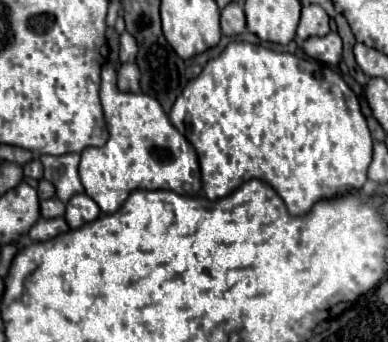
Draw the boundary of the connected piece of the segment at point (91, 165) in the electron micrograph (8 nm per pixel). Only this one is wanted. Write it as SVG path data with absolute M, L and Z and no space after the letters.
M110 62L102 68L100 102L104 108L110 138L100 148L84 148L80 160L80 180L86 194L100 206L104 214L112 214L122 206L132 190L172 190L176 194L196 196L202 190L200 166L196 150L186 138L174 130L166 112L156 98L148 94L122 92L116 84L116 66Z

